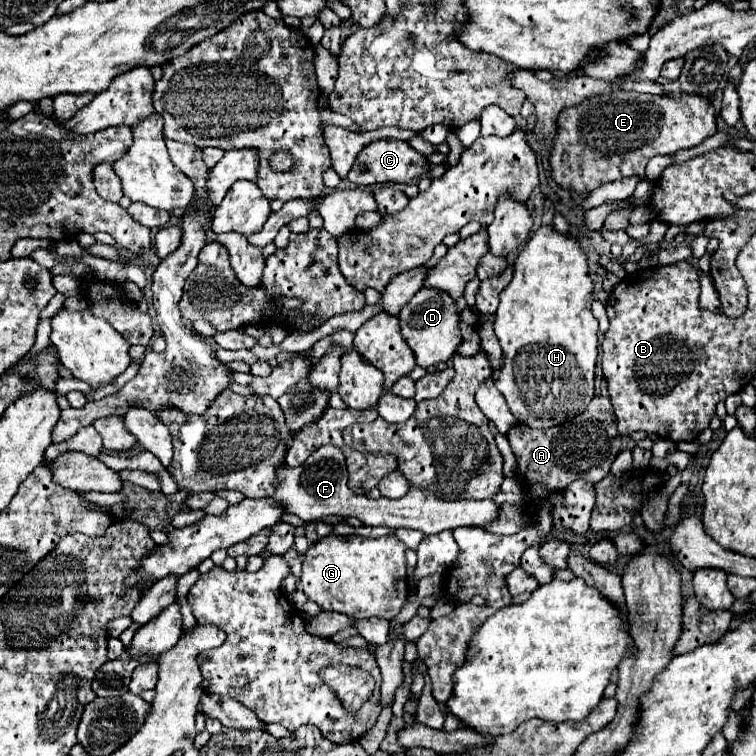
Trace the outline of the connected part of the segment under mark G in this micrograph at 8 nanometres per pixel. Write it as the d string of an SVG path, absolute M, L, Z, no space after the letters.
M329 534L321 538L319 542L311 544L307 554L303 556L303 574L299 580L299 588L317 602L323 610L329 612L343 612L353 618L385 618L393 620L401 606L405 604L409 596L409 586L407 586L407 574L405 574L405 544L397 540L395 536L383 536L377 540L363 538L363 536L337 536Z

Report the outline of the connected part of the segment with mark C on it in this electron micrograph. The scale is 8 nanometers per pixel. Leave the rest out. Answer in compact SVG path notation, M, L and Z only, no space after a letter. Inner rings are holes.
M383 138L367 144L361 154L357 154L357 160L353 168L349 170L349 180L357 186L369 186L377 182L397 182L397 184L409 184L415 178L421 178L429 172L429 162L423 154L419 154L409 142Z

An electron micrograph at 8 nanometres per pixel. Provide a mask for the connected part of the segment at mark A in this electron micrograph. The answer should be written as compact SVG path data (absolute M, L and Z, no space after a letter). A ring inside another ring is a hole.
M593 398L587 410L575 420L553 426L549 430L535 430L525 424L515 424L507 432L507 440L517 456L517 474L525 486L525 502L523 504L501 504L499 518L485 526L493 534L515 534L525 528L525 506L533 506L537 502L547 500L553 492L567 488L573 480L587 480L597 484L609 474L609 468L617 454L621 452L621 436L615 428L615 416L611 402L607 398Z

